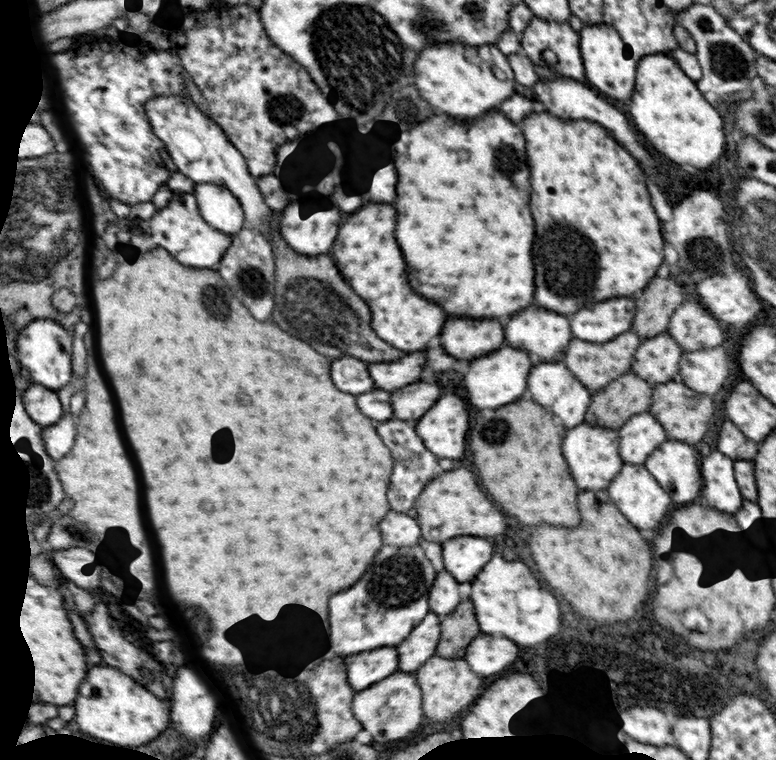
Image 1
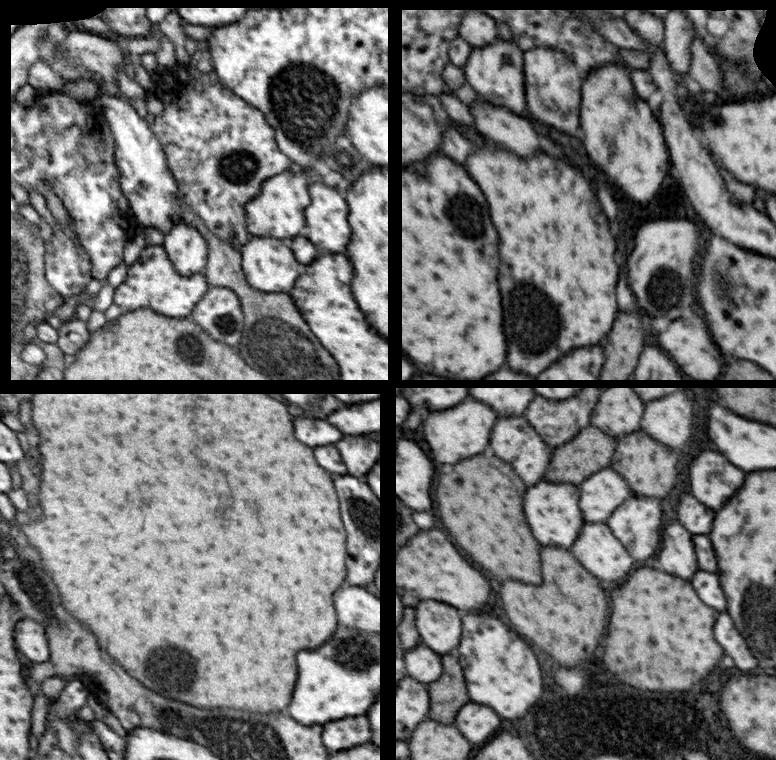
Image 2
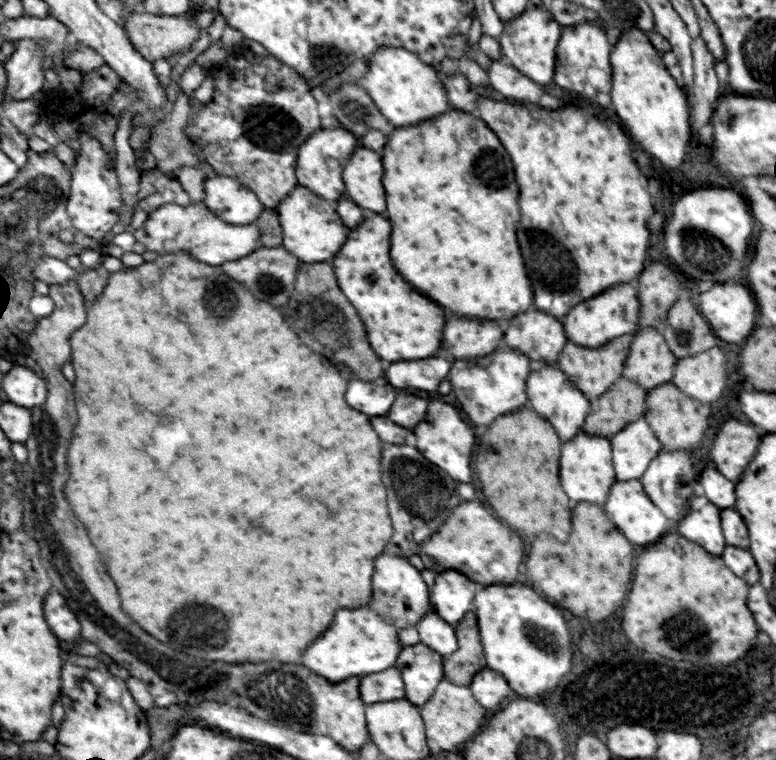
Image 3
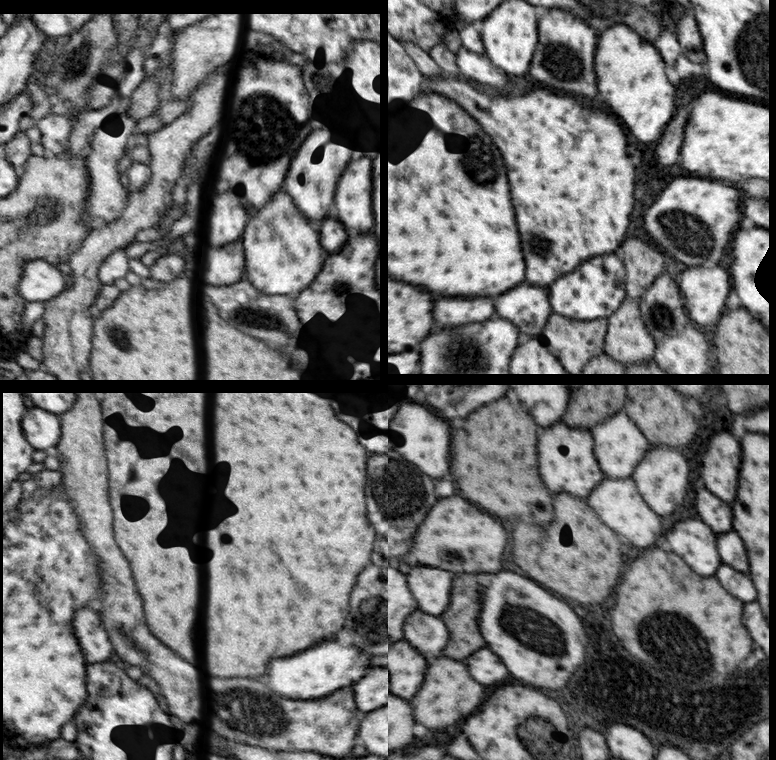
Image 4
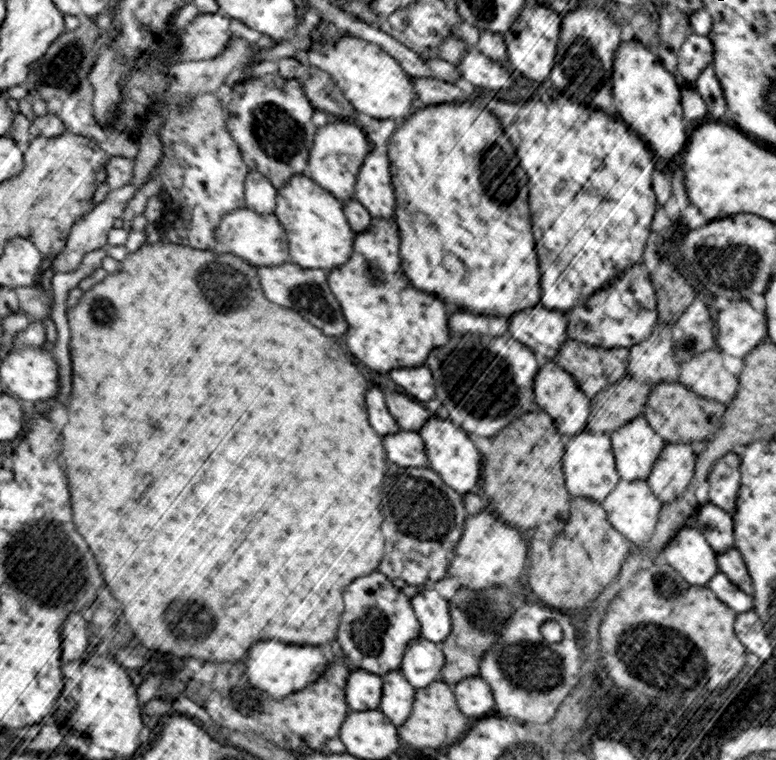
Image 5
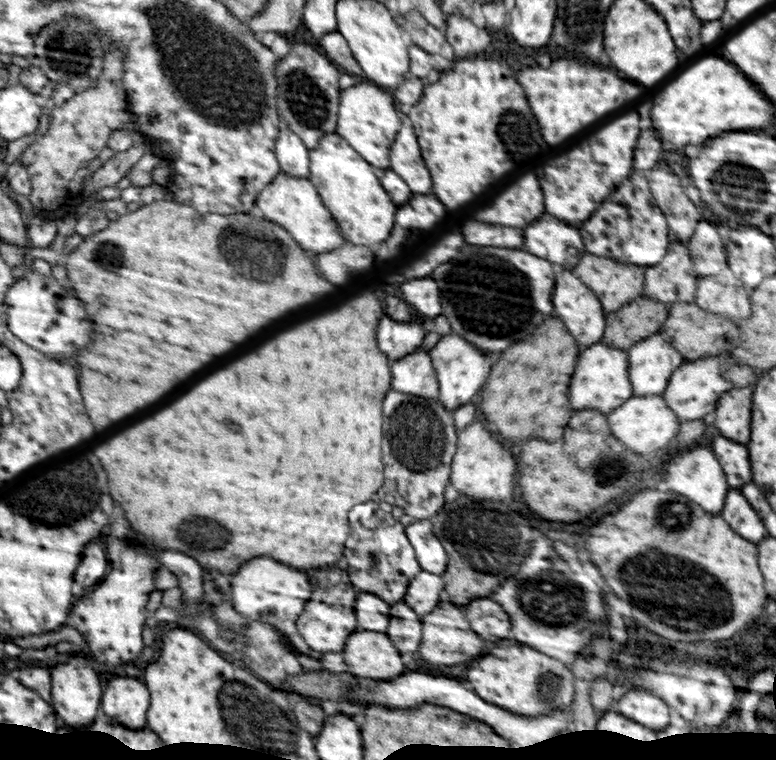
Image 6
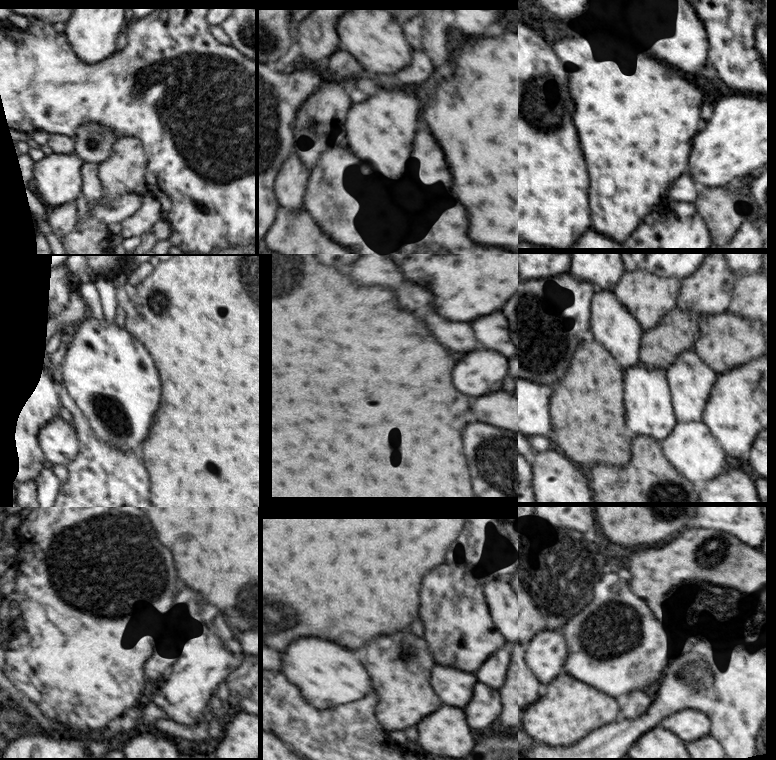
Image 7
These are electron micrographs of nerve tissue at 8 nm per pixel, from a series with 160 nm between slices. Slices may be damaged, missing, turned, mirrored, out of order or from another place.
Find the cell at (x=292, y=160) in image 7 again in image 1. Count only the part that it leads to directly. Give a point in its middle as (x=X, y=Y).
(x=219, y=205)

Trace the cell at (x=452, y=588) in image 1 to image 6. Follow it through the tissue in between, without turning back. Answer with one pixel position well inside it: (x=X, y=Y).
(x=422, y=593)

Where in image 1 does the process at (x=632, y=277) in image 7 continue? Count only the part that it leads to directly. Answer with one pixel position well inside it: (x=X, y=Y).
(x=595, y=365)

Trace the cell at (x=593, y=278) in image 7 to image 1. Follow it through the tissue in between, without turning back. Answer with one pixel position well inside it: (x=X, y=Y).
(x=543, y=335)

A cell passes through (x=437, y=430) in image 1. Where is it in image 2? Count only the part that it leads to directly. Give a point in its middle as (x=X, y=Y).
(x=408, y=476)

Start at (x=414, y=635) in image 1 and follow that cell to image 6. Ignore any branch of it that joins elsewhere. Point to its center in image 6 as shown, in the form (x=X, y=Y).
(x=406, y=632)

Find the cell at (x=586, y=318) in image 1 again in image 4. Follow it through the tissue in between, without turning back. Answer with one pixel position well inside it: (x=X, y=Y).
(x=596, y=289)

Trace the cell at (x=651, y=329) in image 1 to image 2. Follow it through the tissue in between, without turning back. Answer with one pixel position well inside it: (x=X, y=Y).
(x=622, y=347)

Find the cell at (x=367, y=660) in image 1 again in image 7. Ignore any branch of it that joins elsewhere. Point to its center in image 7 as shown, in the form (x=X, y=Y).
(x=456, y=688)

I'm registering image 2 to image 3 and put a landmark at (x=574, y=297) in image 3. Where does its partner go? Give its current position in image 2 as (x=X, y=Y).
(x=556, y=343)

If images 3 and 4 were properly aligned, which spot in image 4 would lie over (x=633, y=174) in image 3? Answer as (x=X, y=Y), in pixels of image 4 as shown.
(x=612, y=166)

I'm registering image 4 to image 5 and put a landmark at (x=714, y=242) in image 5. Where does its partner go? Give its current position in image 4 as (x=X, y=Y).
(x=692, y=206)

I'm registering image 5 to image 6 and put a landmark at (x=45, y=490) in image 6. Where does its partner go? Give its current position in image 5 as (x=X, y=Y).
(x=46, y=580)

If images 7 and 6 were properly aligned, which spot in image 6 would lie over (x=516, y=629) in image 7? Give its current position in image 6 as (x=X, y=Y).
(x=437, y=571)

